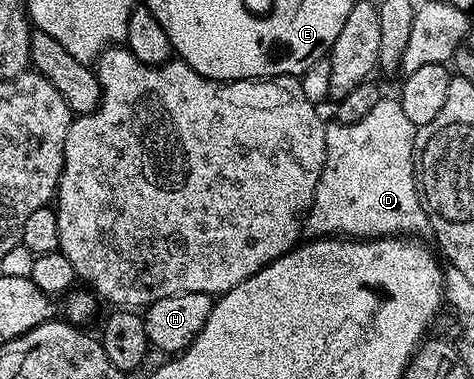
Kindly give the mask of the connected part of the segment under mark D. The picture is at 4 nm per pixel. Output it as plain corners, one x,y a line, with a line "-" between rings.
384,97
355,123
331,122
326,128
326,160
316,185
314,203
304,220
304,231
310,237
357,237
376,239
395,233
413,233
418,237
431,234
430,222
422,208
416,182
416,129
404,114
397,98

